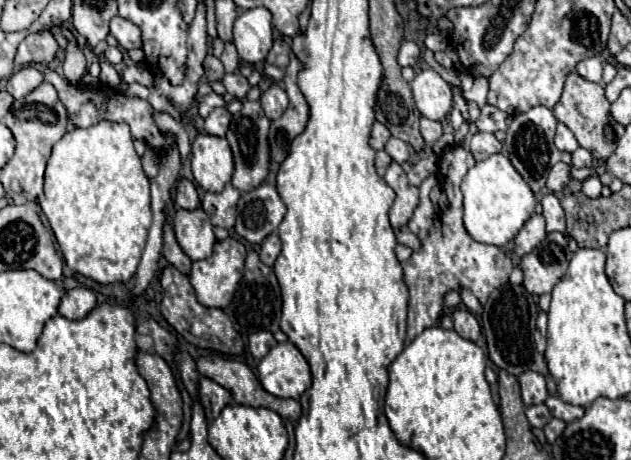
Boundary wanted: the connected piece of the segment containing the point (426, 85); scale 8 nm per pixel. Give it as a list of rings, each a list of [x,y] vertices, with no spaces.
[[[431,67],[417,73],[411,83],[413,101],[423,117],[433,121],[445,121],[453,107],[453,95],[447,81],[441,79]]]

